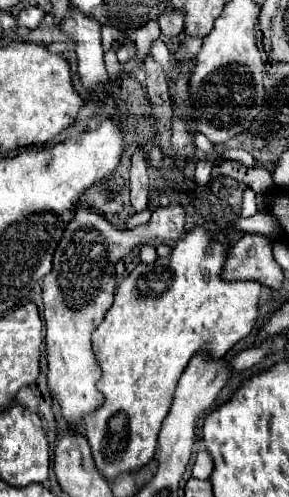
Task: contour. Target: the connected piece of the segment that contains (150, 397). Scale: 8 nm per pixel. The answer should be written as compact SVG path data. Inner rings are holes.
M195 225L173 247L169 257L157 257L153 265L139 263L117 287L111 309L93 333L93 349L103 371L97 389L105 395L105 403L85 417L85 437L89 439L95 465L107 481L151 461L161 423L173 401L175 385L189 359L201 349L223 357L237 341L251 333L257 321L261 285L257 281L225 281L221 277L227 261L227 245L223 241L219 233Z

